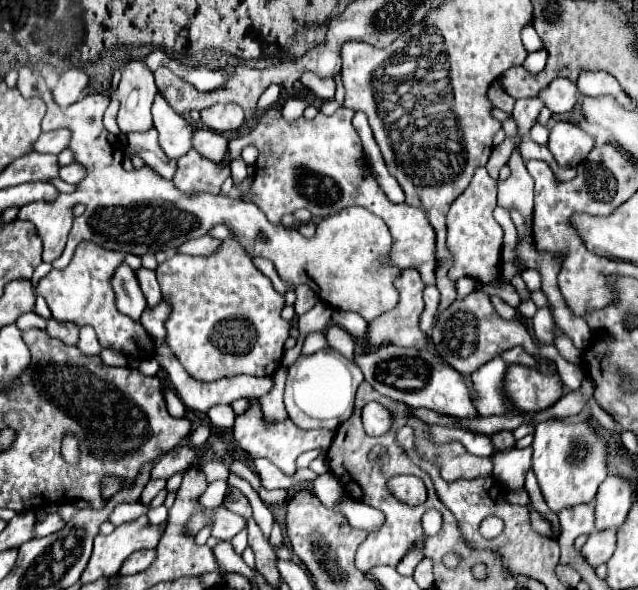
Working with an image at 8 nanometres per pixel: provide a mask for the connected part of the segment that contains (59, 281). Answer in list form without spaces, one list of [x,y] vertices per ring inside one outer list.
[[[83,241],[65,269],[51,269],[51,273],[39,281],[37,293],[45,297],[53,317],[59,323],[75,323],[77,327],[91,325],[105,349],[121,351],[133,359],[149,359],[155,355],[154,339],[145,331],[140,321],[131,321],[115,307],[111,277],[123,263],[123,259],[125,253],[121,251],[107,251],[91,241]]]

